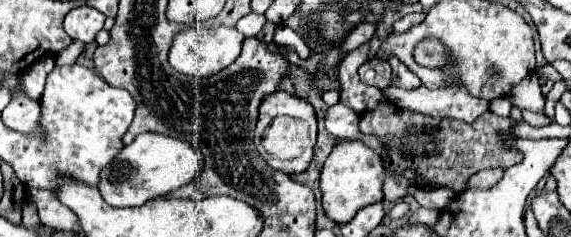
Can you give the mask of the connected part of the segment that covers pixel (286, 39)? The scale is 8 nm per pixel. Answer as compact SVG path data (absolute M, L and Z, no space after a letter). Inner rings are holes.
M279 24L279 26L277 26L275 42L281 44L281 46L293 46L301 59L307 59L309 54L311 54L311 50L309 50L308 46L305 46L303 38L301 38L295 30L291 30L287 24Z

